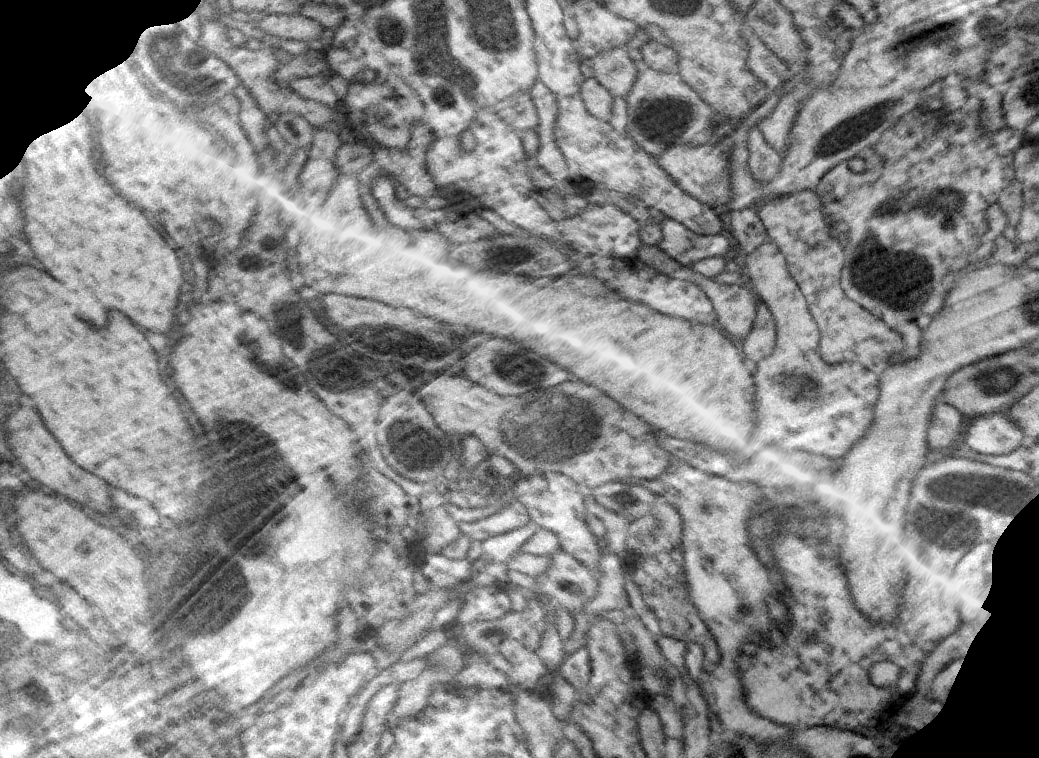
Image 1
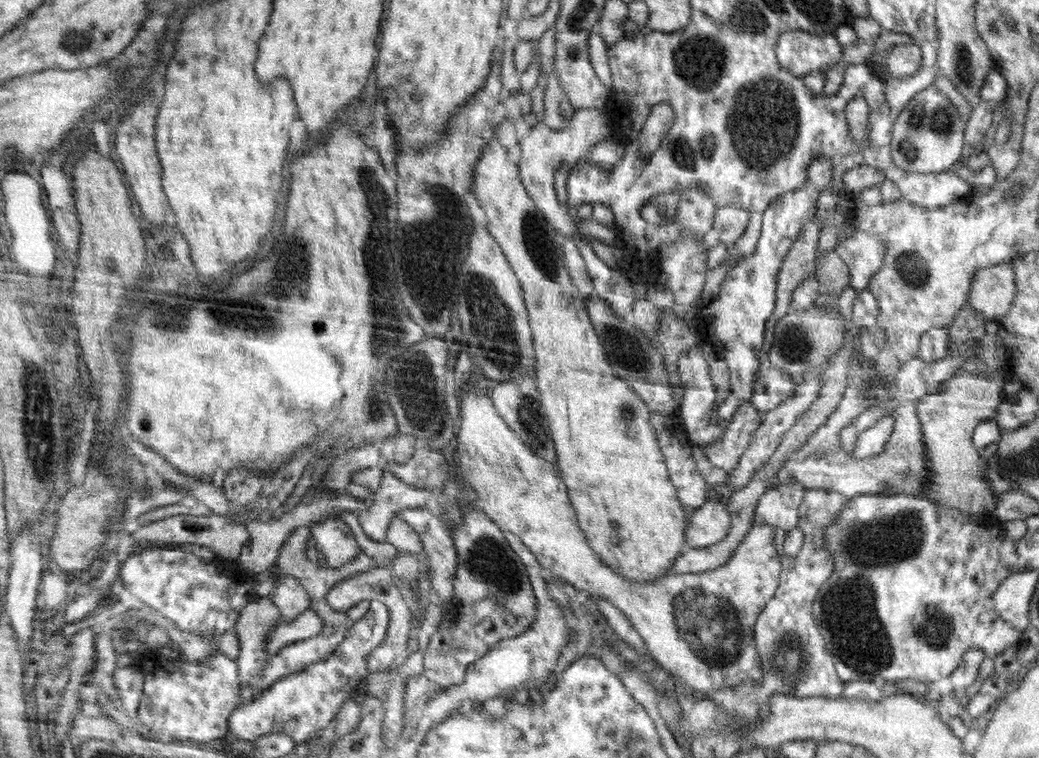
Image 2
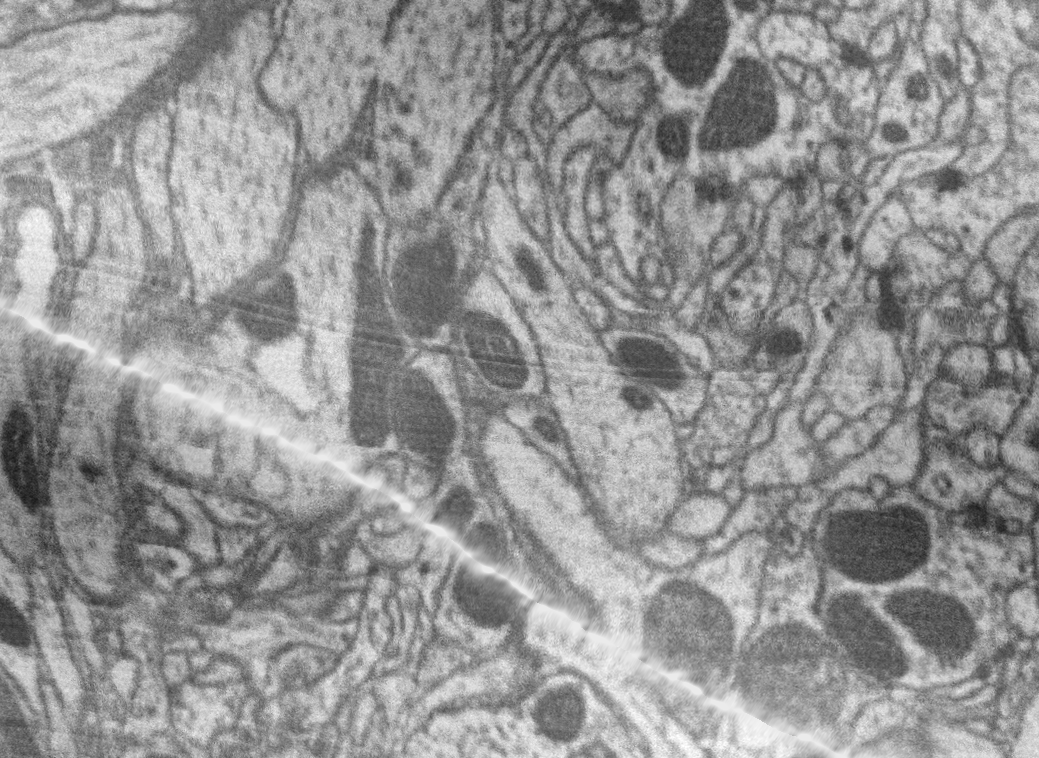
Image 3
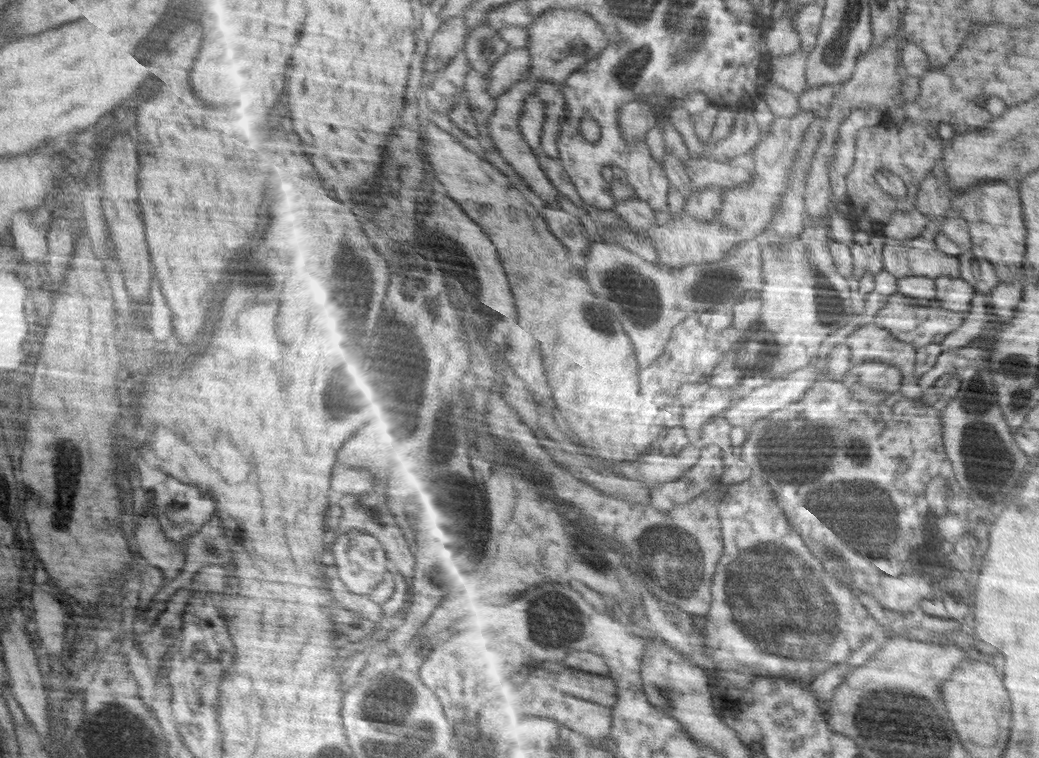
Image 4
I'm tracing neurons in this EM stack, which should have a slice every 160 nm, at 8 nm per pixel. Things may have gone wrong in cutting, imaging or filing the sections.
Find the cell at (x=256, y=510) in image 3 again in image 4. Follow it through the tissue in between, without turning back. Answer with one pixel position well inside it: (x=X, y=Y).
(x=182, y=509)

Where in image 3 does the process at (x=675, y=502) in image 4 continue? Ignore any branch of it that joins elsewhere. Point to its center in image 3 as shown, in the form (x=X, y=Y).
(x=758, y=511)

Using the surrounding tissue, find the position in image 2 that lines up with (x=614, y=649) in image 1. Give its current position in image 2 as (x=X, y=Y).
(x=377, y=638)

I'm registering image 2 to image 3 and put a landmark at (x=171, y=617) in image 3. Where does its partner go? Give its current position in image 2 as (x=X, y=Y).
(x=158, y=614)

